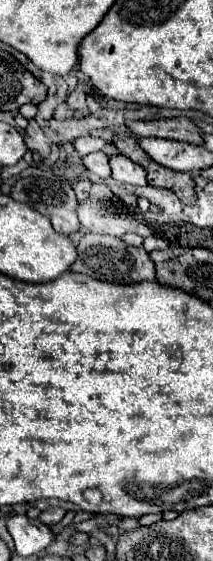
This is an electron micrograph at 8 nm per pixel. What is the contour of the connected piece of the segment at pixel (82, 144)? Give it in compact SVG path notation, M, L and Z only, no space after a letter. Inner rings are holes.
M80 136L80 138L76 138L76 140L72 142L72 146L74 146L74 150L76 150L82 158L84 158L86 154L90 154L90 152L98 152L96 148L108 148L108 150L102 150L102 152L106 152L108 156L118 154L118 150L116 150L114 144L104 142L104 140L100 140L100 138L92 138L92 136Z

